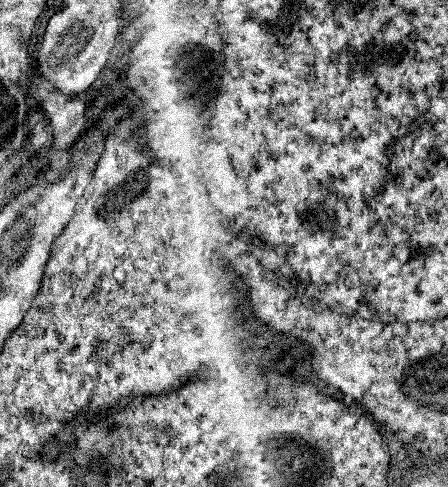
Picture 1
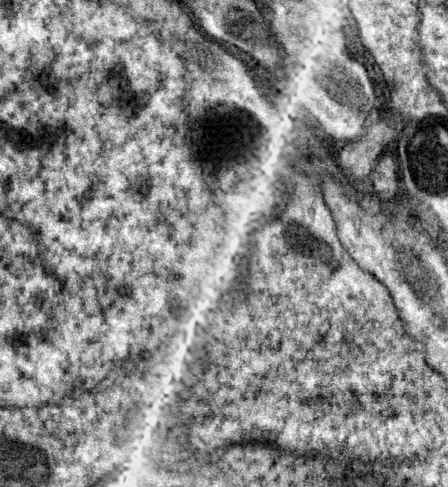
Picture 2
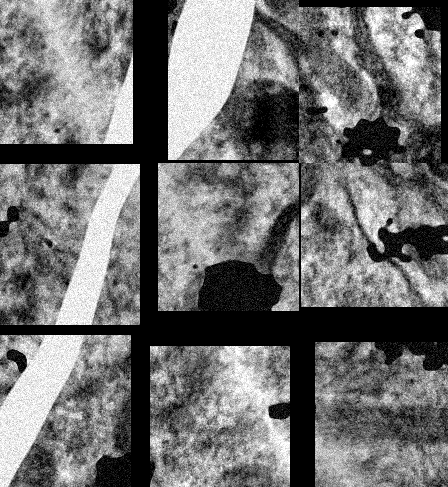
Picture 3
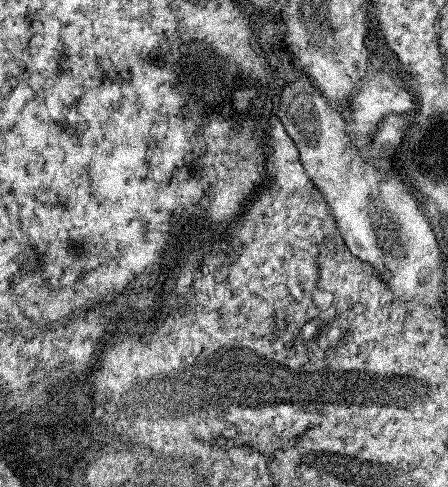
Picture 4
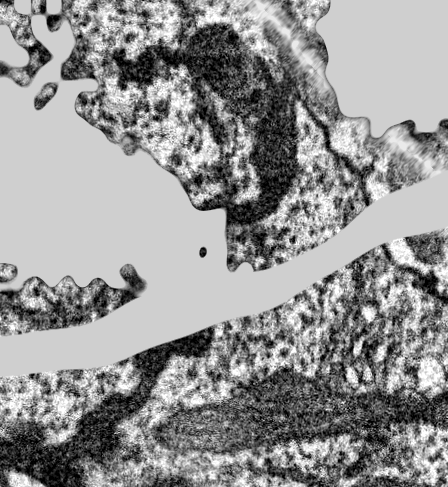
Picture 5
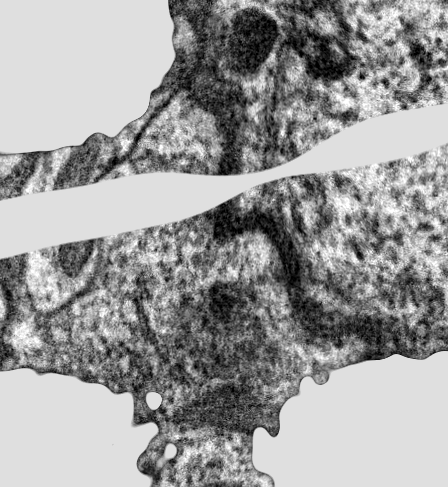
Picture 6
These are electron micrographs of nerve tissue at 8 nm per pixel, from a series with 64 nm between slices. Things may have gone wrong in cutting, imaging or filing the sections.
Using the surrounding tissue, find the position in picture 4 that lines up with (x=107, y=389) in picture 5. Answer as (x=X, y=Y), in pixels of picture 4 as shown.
(x=57, y=355)

